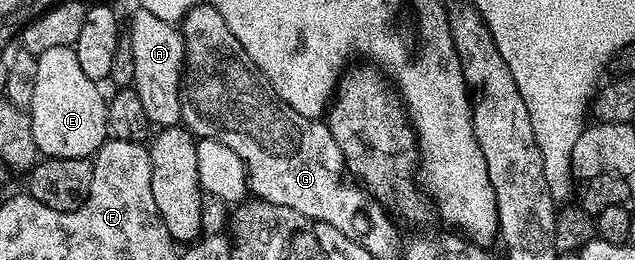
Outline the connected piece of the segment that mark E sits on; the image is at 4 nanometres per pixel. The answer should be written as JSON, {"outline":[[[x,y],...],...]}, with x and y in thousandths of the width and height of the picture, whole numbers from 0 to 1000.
{"outline":[[[118,181],[72,188],[57,215],[60,273],[54,296],[52,388],[47,408],[50,508],[57,577],[79,612],[135,612],[172,531],[170,396],[157,369],[153,308],[129,281]]]}

